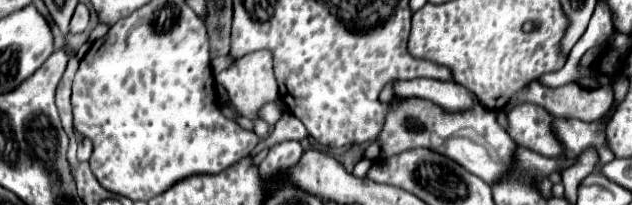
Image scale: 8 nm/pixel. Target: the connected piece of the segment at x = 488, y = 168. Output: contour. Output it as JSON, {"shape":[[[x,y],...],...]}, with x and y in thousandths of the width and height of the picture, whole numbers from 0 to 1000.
{"shape":[[[657,473],[641,483],[641,502],[622,522],[593,707],[600,717],[597,776],[622,766],[660,717],[682,727],[688,746],[698,746],[723,785],[729,815],[761,863],[767,893],[780,893],[780,873],[786,873],[786,854],[799,834],[799,795],[805,795],[805,756],[812,756],[812,717],[818,717],[815,688],[796,639],[796,620],[783,580],[783,551],[764,522],[761,502],[752,502],[745,532],[729,551],[710,551],[682,493],[669,493]]]}

